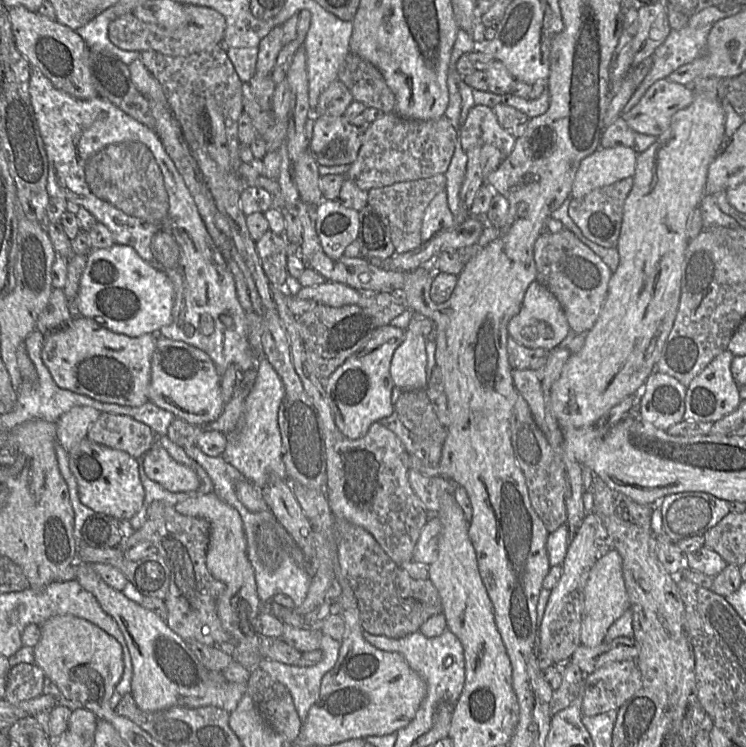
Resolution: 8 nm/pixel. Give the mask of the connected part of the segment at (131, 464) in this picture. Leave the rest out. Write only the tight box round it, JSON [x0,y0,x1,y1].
[68,438,144,520]

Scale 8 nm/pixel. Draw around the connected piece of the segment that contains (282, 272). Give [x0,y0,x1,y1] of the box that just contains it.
[255,230,289,287]

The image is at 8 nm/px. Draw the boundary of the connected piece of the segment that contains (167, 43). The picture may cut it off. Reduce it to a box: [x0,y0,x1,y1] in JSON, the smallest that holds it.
[108,4,226,56]

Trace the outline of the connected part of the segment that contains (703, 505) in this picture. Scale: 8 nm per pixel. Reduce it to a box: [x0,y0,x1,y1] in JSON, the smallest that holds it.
[660,492,729,543]

